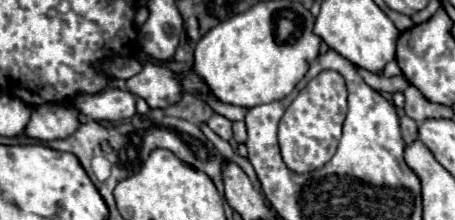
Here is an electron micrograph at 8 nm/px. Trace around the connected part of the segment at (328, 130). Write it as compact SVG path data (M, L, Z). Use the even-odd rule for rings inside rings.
M326 70L312 78L286 108L278 126L278 140L284 164L292 172L312 172L334 156L338 140L342 136L342 122L346 118L346 96L348 92L344 78L334 70Z

